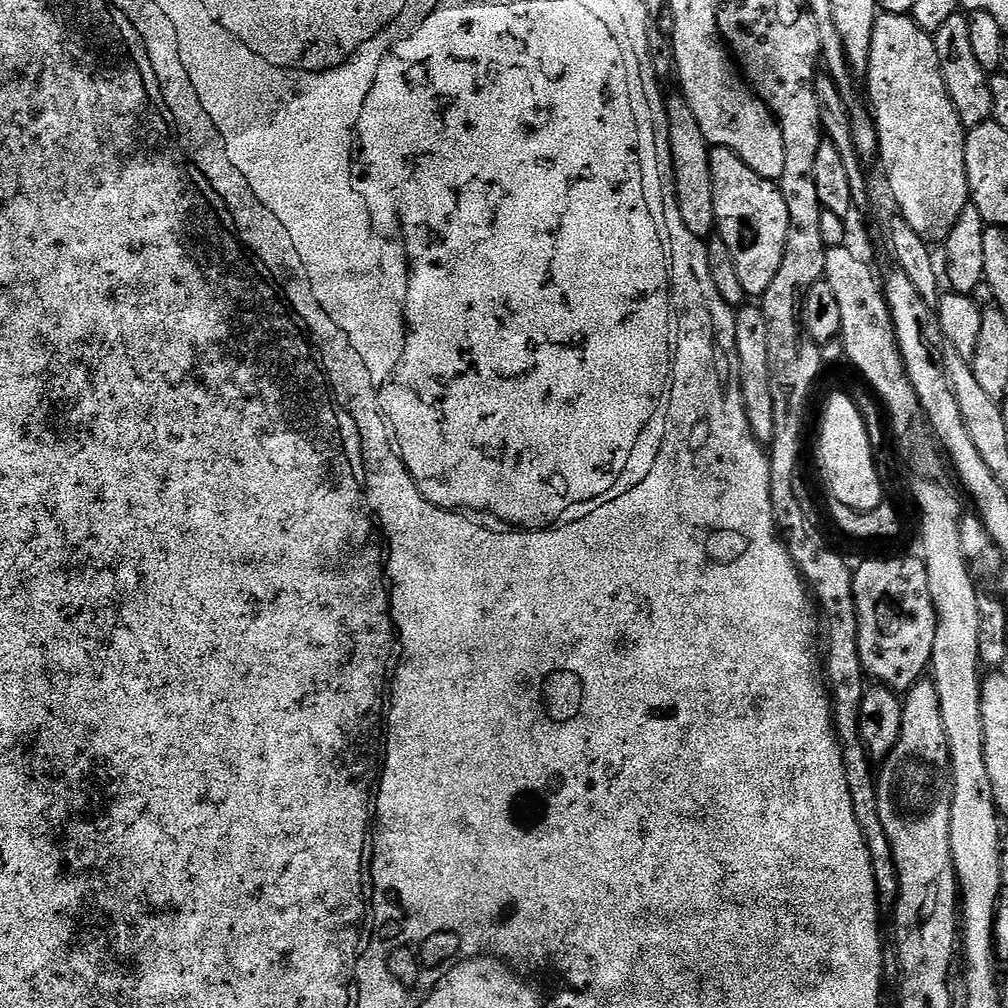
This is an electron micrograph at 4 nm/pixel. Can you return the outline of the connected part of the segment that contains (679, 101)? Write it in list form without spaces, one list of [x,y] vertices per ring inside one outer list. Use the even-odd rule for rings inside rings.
[[[675,95],[669,98],[666,109],[672,155],[672,178],[674,193],[676,192],[674,202],[678,206],[682,222],[686,222],[686,230],[690,230],[690,234],[695,236],[708,238],[713,235],[716,226],[714,182],[710,174],[710,145],[706,134],[702,134],[702,126],[698,126],[698,118],[694,118],[694,110],[690,110],[683,95]]]

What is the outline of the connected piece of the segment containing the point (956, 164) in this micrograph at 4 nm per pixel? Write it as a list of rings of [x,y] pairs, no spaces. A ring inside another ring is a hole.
[[[884,12],[877,15],[872,31],[872,41],[870,42],[870,60],[868,62],[866,83],[868,83],[869,100],[867,100],[867,103],[870,105],[872,119],[876,122],[876,133],[880,139],[878,160],[884,163],[884,176],[888,179],[888,188],[892,191],[893,202],[900,207],[899,215],[910,226],[910,230],[914,230],[918,235],[923,236],[925,241],[943,241],[944,237],[950,234],[950,230],[958,222],[958,214],[962,214],[962,210],[970,202],[970,197],[968,195],[968,175],[966,174],[966,154],[964,153],[966,129],[954,110],[954,102],[948,97],[946,82],[942,78],[942,70],[938,66],[938,50],[936,49],[935,39],[929,33],[923,32],[916,25],[916,21],[912,19],[911,15],[899,12]]]

